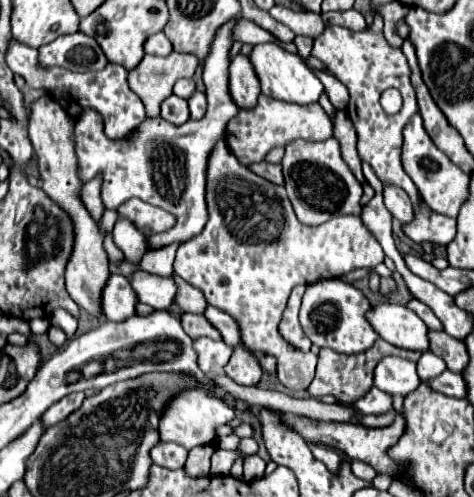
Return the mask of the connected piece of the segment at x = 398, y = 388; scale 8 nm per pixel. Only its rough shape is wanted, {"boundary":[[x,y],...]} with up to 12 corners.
{"boundary":[[396,356],[380,360],[374,386],[406,398],[420,386],[416,364]]}

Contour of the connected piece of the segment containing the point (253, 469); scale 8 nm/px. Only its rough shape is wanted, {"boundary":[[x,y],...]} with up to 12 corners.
{"boundary":[[256,454],[244,460],[244,474],[264,474],[266,462]]}

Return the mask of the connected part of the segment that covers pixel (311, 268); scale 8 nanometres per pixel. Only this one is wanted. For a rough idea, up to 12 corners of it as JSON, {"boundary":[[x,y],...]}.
{"boundary":[[208,162],[210,218],[174,272],[306,390],[292,288],[384,260],[358,216],[296,220],[284,186]]}

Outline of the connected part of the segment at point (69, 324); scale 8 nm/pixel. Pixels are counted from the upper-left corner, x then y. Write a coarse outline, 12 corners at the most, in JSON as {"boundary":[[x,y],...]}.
{"boundary":[[56,310],[52,326],[62,328],[68,338],[76,334],[76,320],[68,312]]}

